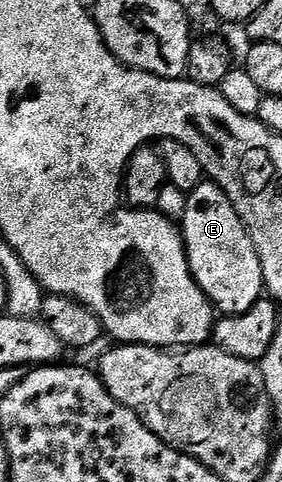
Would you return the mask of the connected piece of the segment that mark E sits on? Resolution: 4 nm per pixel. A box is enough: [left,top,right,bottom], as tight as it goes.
[180,181,264,317]

